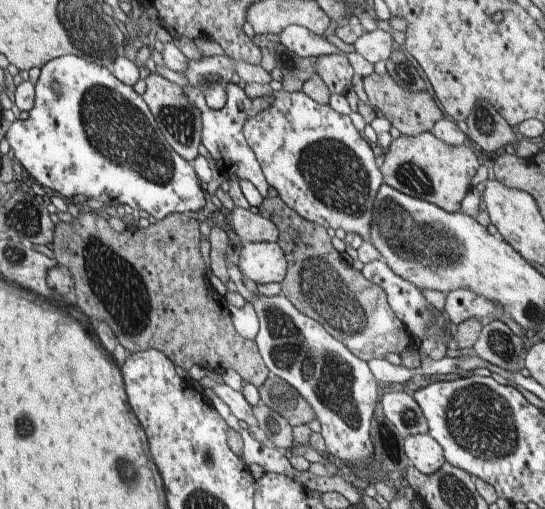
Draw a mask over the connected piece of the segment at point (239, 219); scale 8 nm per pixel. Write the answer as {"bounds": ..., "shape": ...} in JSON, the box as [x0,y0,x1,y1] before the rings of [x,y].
{"bounds":[229,206,279,243],"shape":[[[236,206],[231,213],[233,223],[229,227],[241,243],[275,242],[279,237],[278,227],[261,214]]]}

